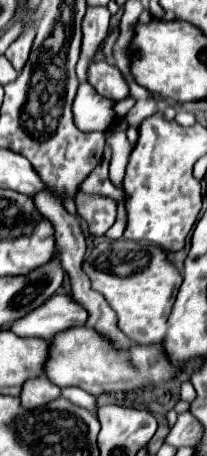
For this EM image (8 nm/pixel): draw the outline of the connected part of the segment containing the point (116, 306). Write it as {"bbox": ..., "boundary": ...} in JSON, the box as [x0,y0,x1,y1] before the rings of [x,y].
{"bbox":[83,240,183,346],"boundary":[[[95,240],[93,250],[83,260],[83,272],[91,280],[91,288],[103,294],[117,314],[119,330],[133,346],[159,344],[167,332],[167,316],[171,312],[171,296],[183,282],[181,272],[167,260],[165,252],[151,242],[133,240]]]}

